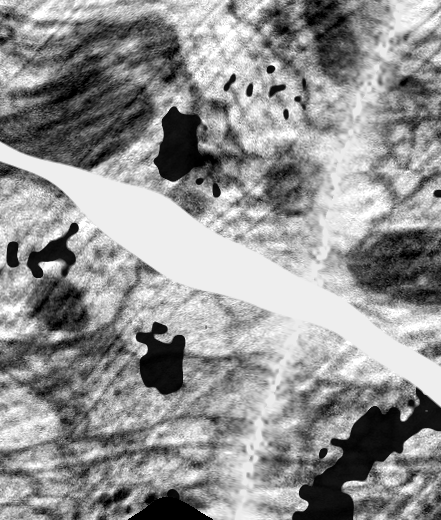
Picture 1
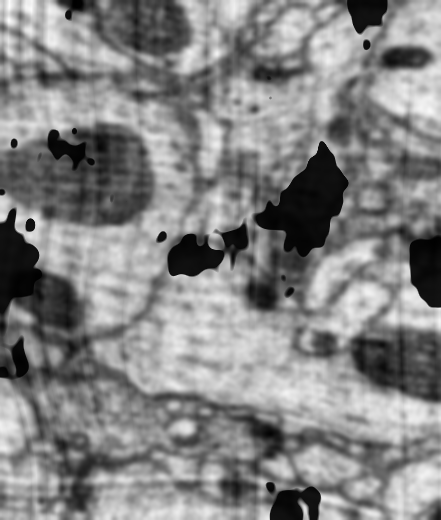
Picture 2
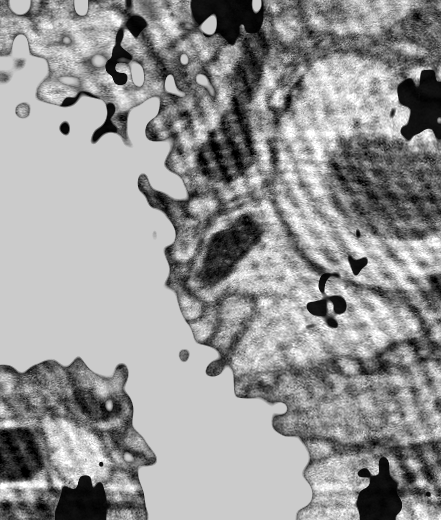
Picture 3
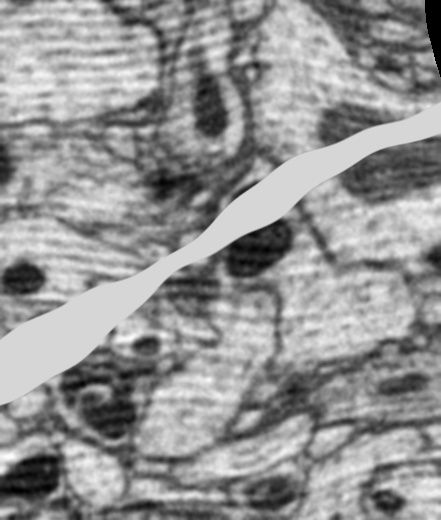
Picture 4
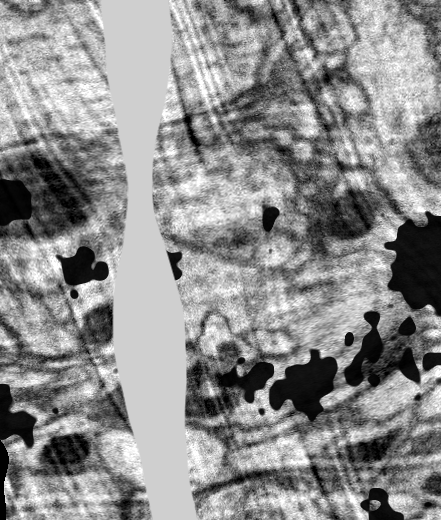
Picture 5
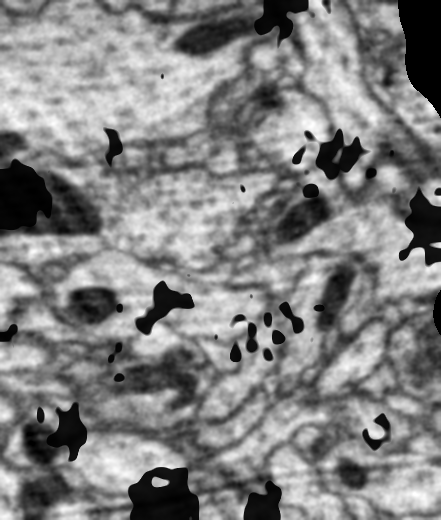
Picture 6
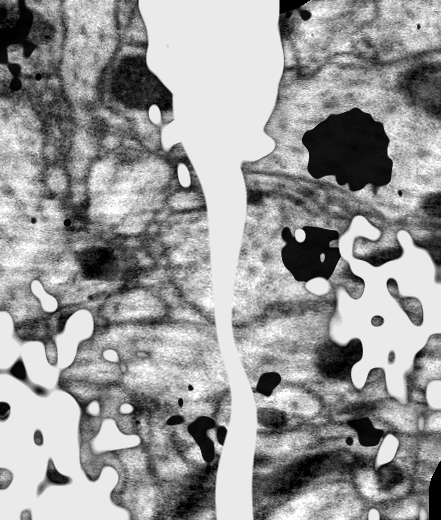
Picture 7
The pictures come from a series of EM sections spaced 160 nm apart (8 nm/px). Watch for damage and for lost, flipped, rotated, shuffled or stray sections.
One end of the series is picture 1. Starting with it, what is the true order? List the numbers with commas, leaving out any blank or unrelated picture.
1, 2, 3, 4, 5, 6, 7

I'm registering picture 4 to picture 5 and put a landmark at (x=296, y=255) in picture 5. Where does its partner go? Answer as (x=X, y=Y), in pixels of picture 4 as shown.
(x=224, y=270)

